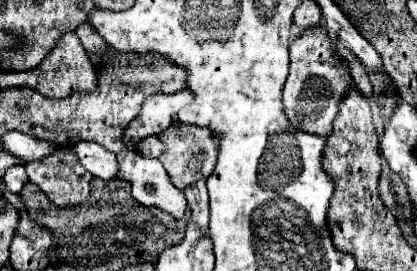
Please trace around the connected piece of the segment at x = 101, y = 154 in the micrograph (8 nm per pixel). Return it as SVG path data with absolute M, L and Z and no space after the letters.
M81 141L81 143L77 143L73 147L73 153L77 155L79 163L93 177L99 177L99 179L115 179L115 173L117 173L115 155L113 153L107 153L107 149L103 149L101 145Z

